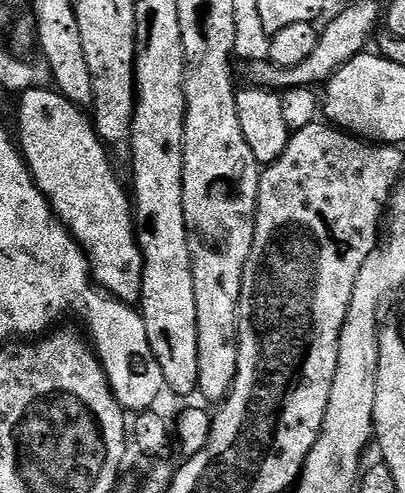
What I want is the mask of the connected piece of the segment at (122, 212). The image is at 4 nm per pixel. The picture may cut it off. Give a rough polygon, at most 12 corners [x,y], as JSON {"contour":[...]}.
{"contour":[[27,89],[18,148],[111,297],[139,302],[134,201],[92,118]]}

